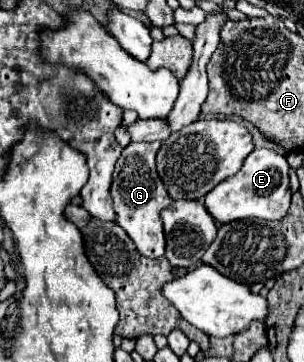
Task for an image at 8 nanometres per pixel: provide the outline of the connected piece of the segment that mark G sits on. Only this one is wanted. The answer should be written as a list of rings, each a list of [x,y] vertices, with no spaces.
[[[130,142],[114,170],[114,182],[112,182],[112,200],[114,200],[114,210],[118,214],[118,224],[128,232],[128,236],[134,240],[138,252],[148,258],[160,258],[164,256],[164,228],[160,222],[160,212],[166,208],[172,198],[166,192],[162,180],[158,178],[156,172],[156,152],[160,148],[160,142]]]

